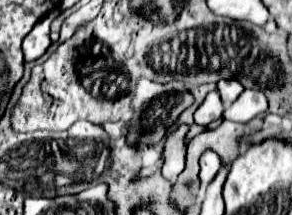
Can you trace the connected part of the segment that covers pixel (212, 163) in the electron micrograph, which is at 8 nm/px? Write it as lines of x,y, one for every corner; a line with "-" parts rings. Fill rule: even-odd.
204,151
202,153
202,157
200,157
200,183
202,183
204,189
218,175
220,167
222,167
222,161
214,151

